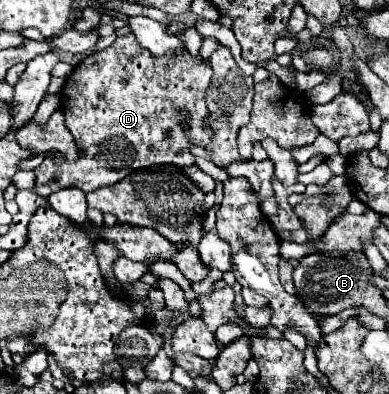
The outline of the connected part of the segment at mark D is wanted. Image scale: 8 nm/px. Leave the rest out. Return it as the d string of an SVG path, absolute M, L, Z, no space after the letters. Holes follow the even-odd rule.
M129 33L125 37L117 37L115 43L111 47L107 47L105 51L99 51L99 53L93 53L89 55L85 61L81 61L81 65L77 65L73 69L73 73L65 79L65 87L61 91L61 111L65 113L65 125L69 127L69 131L73 133L75 141L77 141L77 147L83 149L83 153L79 153L79 159L75 163L55 163L55 153L51 157L47 157L41 167L35 169L37 173L37 181L35 181L35 193L39 193L41 197L49 197L51 193L59 191L59 189L65 189L65 187L79 187L83 191L93 191L93 189L99 189L99 187L109 187L109 185L115 185L117 181L121 181L123 177L127 177L131 171L137 171L137 169L145 169L145 167L155 167L155 165L175 165L175 167L187 167L187 165L193 165L195 163L195 157L189 153L189 147L187 143L195 143L203 149L207 149L207 145L211 143L211 129L207 129L203 125L205 117L207 117L207 103L205 103L205 91L207 91L207 85L211 83L211 67L207 63L203 63L201 59L193 57L191 53L188 52L188 55L182 55L182 61L169 61L169 57L155 57L151 55L147 49L143 49L135 37ZM179 109L187 109L191 113L191 117L187 119L191 131L189 135L185 135L185 131L179 127L179 121L183 117L179 117Z

